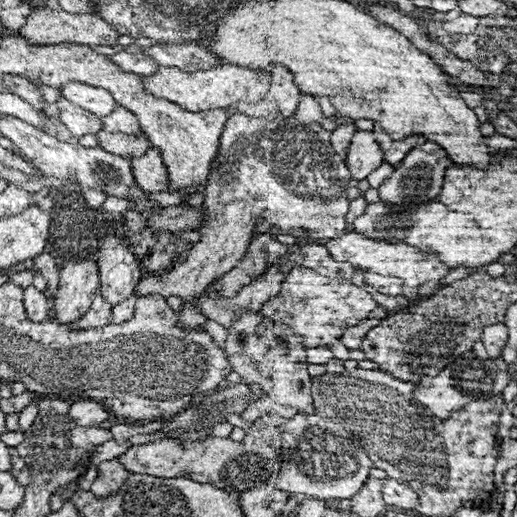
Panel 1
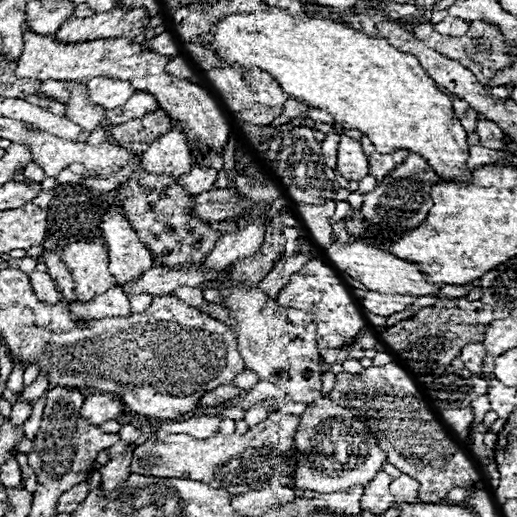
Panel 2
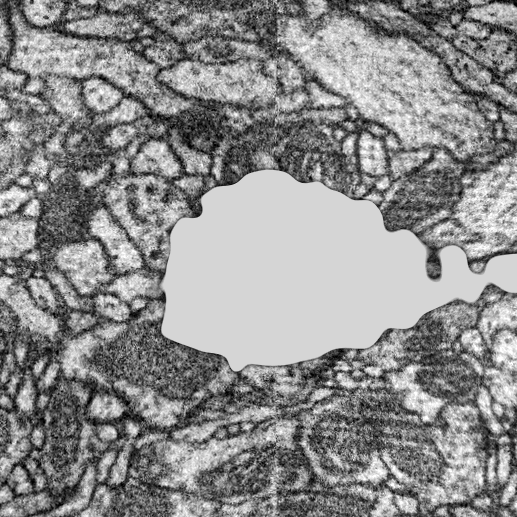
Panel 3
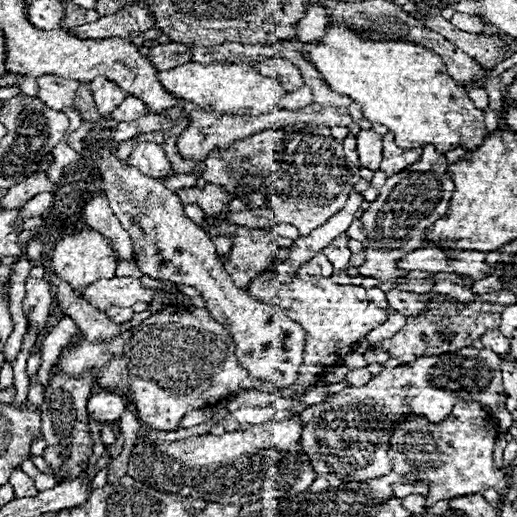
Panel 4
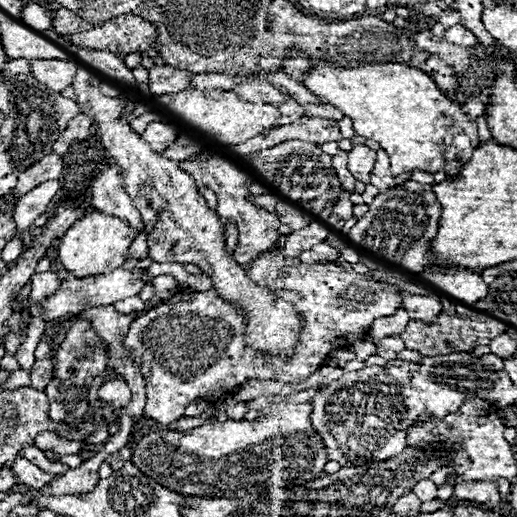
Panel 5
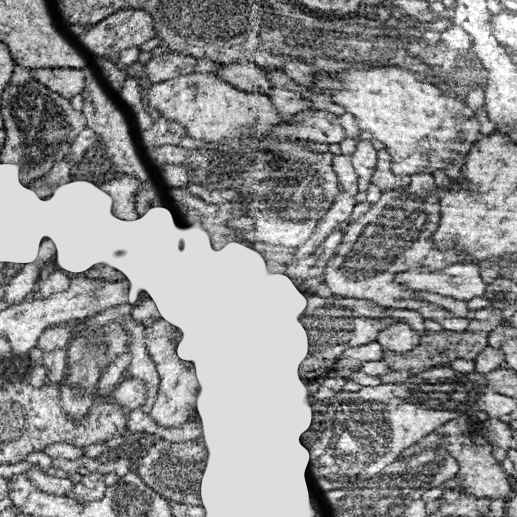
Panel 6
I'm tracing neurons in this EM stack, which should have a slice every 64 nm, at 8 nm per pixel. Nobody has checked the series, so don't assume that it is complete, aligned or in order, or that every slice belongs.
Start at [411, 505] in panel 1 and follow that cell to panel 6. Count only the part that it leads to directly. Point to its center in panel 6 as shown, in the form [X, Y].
[416, 512]

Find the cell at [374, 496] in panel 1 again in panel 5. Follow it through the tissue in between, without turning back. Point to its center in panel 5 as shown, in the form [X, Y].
[409, 506]

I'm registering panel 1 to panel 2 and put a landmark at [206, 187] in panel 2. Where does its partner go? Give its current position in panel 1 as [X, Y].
[186, 201]

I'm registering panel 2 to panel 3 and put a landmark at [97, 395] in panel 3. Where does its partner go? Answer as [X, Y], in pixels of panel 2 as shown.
[97, 393]

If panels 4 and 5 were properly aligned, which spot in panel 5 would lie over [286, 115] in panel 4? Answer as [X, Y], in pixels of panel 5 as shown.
[274, 132]

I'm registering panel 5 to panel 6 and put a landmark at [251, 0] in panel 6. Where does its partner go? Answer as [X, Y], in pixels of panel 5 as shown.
[258, 12]

